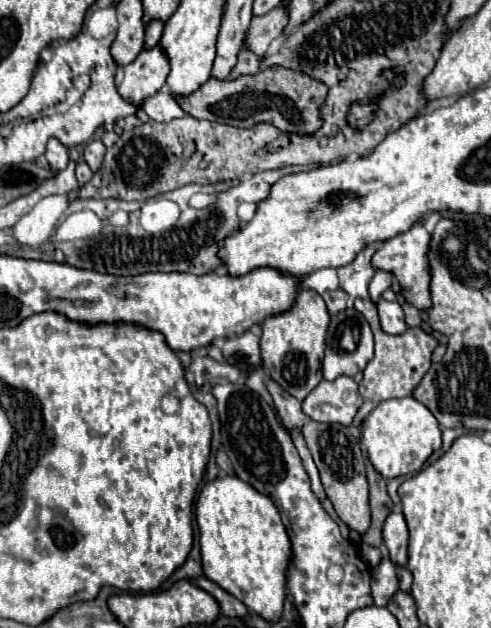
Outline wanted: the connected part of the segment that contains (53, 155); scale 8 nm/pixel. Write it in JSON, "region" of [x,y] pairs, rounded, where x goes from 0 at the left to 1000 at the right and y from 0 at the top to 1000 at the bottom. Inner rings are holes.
{"region":[[[100,221],[96,228],[96,240],[92,240],[92,250],[104,263],[108,272],[128,272],[141,260],[141,240],[132,231],[124,231],[116,221]]]}

